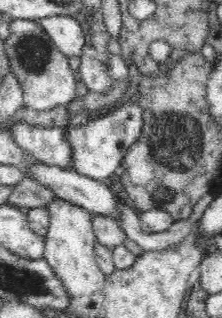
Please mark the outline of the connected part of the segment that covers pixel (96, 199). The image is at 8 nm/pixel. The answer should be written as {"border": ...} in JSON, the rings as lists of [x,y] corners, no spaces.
{"border":[[[42,162],[24,167],[24,172],[26,178],[33,178],[50,188],[57,198],[86,209],[90,216],[111,216],[116,220],[120,218],[116,209],[117,192],[111,190],[110,182],[96,181],[76,171],[50,167]]]}

